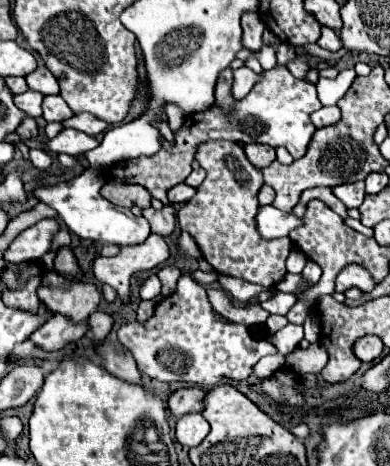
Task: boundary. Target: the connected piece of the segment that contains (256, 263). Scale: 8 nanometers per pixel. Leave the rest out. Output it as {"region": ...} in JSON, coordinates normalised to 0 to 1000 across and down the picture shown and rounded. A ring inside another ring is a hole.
{"region":[[[521,309],[500,339],[515,361],[531,365],[531,382],[505,403],[505,416],[454,455],[464,494],[500,511],[521,554],[562,588],[669,609],[679,618],[705,614],[736,588],[731,554],[746,536],[746,515],[738,506],[679,515],[659,502],[654,459],[664,446],[659,412],[674,399],[669,365],[654,365],[618,313],[531,318],[531,309]]]}

